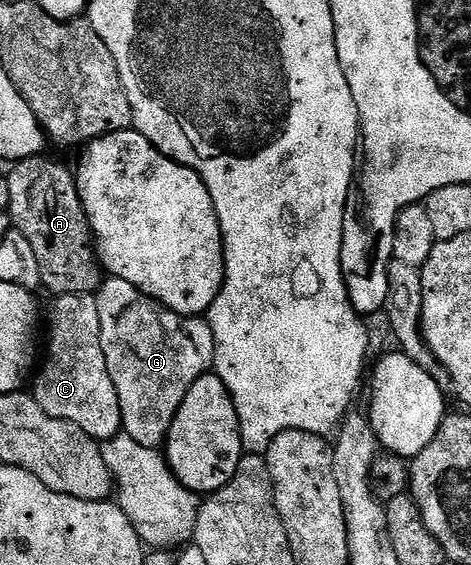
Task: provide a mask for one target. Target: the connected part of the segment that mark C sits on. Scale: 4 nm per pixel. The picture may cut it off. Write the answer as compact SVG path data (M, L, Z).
M59 293L53 300L50 350L33 378L32 395L48 415L72 423L92 440L105 443L119 436L123 428L120 395L116 395L116 383L108 375L108 363L104 363L104 347L100 343L98 298L92 293Z

